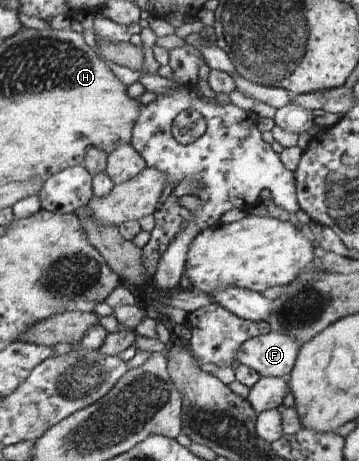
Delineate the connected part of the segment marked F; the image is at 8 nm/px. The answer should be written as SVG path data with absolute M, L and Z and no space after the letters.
M271 331L246 341L234 359L258 371L262 378L290 377L300 349L300 341L293 335Z

